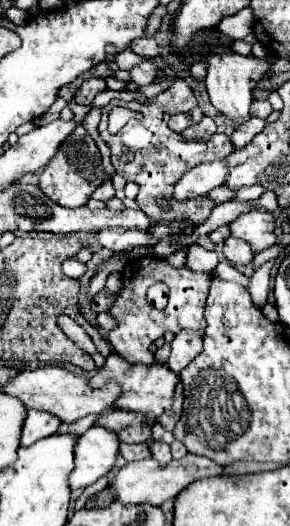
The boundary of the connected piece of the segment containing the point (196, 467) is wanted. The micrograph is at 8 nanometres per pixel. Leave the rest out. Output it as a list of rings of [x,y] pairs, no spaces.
[[[186,455],[184,459],[172,459],[170,463],[158,463],[156,459],[142,459],[142,461],[132,461],[124,469],[120,469],[116,481],[110,485],[112,491],[116,491],[116,501],[120,503],[150,503],[160,507],[164,501],[174,499],[186,485],[198,479],[206,477],[224,477],[230,475],[224,471],[224,465],[218,465],[212,459],[198,457],[198,455]]]

